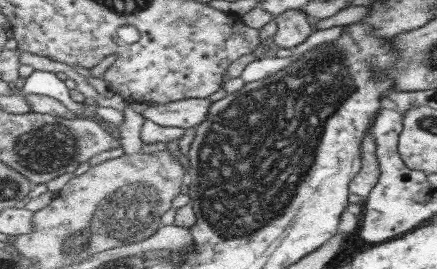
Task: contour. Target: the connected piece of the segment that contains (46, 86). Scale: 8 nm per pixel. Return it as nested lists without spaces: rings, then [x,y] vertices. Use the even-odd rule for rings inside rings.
[[[42,70],[33,71],[21,83],[22,95],[48,96],[57,99],[62,105],[66,106],[76,117],[84,117],[84,104],[72,102],[70,98],[70,88],[66,86],[64,80],[60,80],[56,73]]]

